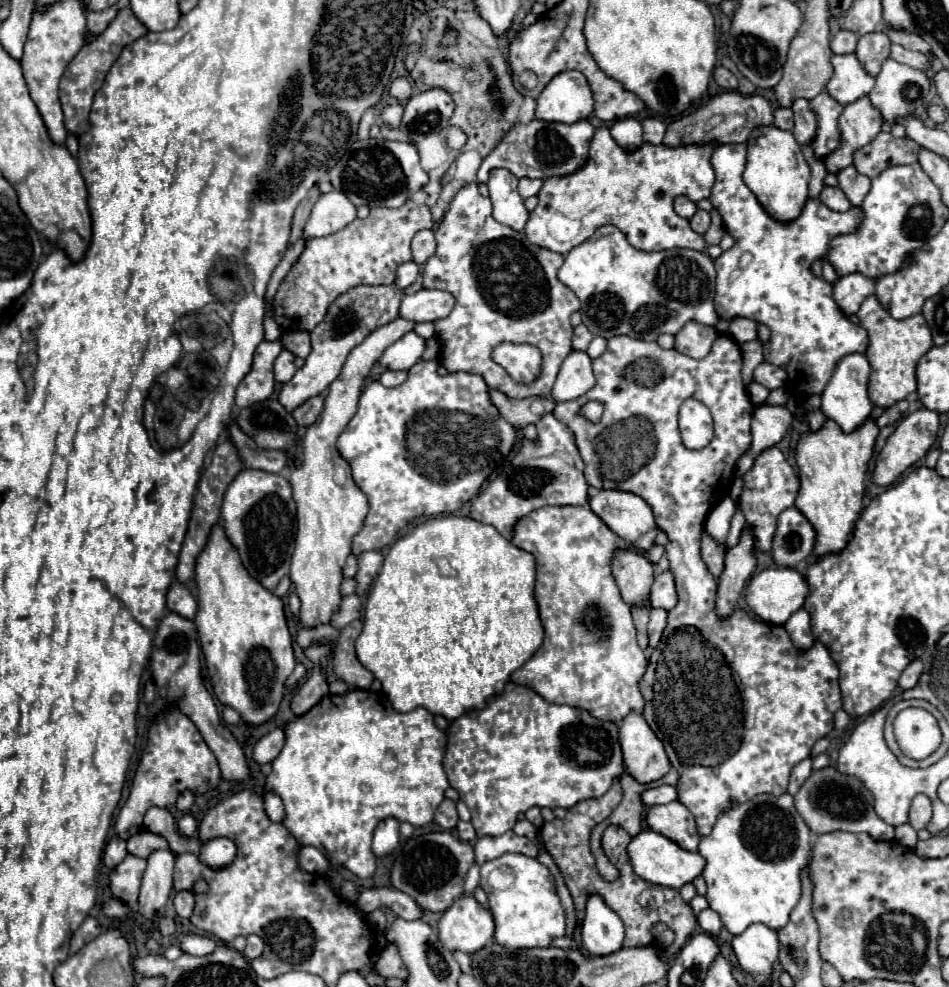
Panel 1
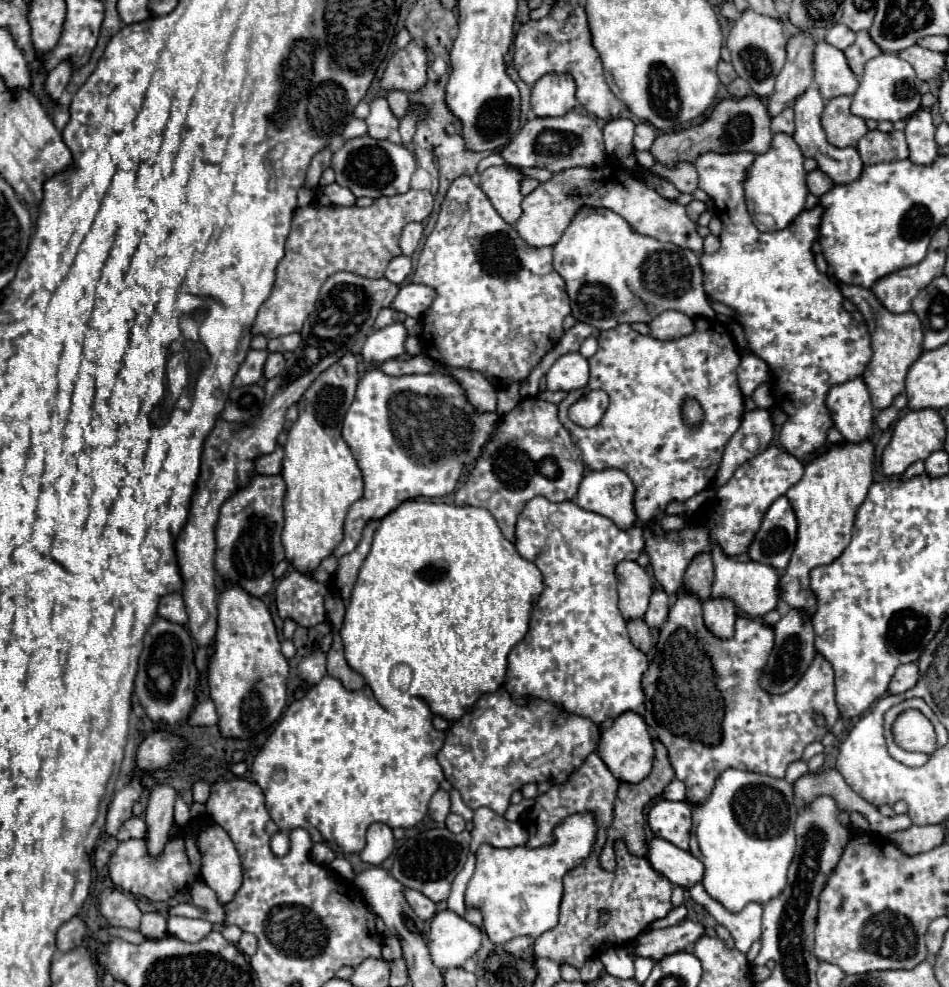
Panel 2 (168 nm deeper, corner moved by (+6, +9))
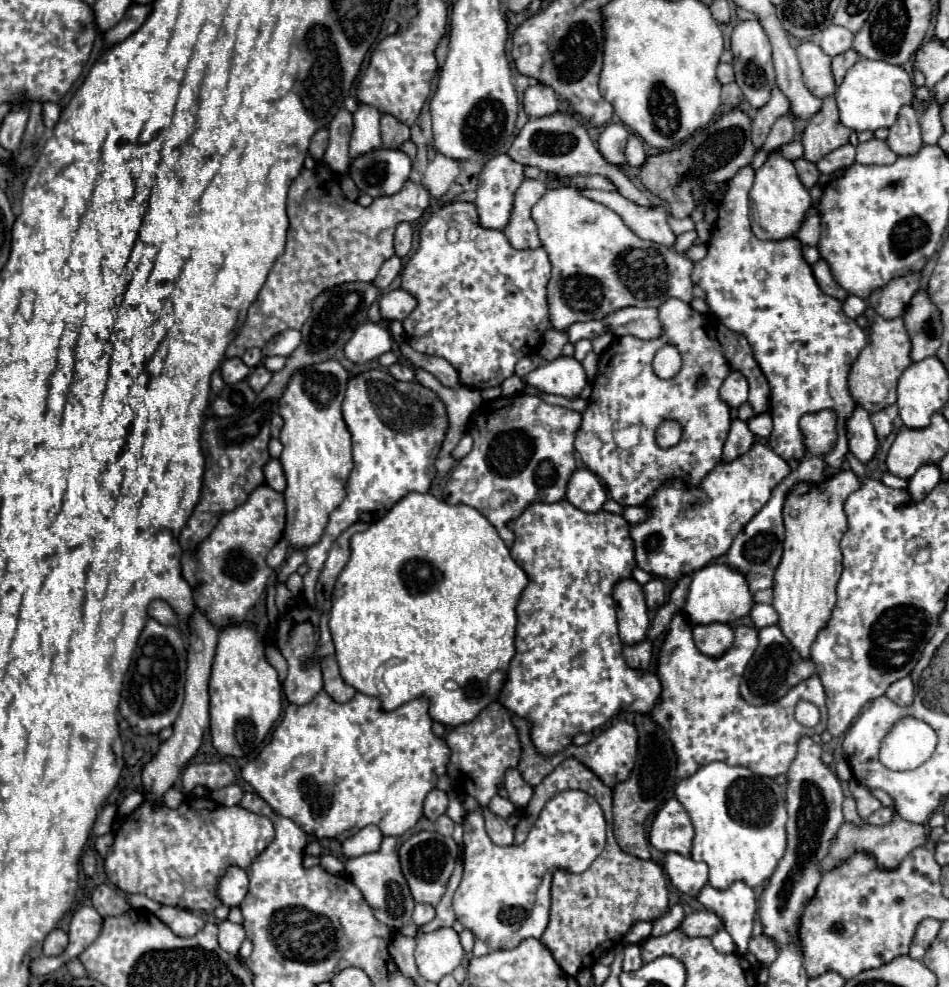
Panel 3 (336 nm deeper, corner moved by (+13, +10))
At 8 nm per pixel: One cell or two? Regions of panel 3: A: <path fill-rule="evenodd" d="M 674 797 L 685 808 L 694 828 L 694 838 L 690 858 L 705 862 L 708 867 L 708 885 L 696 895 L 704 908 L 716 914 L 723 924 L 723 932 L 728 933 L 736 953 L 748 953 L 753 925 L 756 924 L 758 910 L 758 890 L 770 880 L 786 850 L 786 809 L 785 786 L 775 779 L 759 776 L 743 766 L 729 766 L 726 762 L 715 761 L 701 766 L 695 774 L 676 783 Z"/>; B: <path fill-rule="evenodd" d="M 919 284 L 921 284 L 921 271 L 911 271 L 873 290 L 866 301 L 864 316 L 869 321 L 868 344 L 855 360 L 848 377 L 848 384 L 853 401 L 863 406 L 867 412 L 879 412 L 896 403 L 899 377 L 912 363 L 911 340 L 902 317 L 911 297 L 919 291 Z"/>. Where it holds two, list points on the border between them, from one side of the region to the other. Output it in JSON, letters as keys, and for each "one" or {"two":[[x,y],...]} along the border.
{"A":{"two":[[708,885],[716,889],[724,889],[733,881],[742,881],[757,890]]},"B":{"two":[[867,306],[869,305],[884,317],[901,317]]}}

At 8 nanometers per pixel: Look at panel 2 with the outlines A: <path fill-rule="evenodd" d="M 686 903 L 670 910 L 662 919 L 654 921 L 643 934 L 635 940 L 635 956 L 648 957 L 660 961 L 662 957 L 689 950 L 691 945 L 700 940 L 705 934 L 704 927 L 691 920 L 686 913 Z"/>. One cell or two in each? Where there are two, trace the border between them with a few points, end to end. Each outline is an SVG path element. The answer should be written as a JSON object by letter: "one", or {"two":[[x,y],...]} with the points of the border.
{"A":{"two":[[689,916],[671,926],[650,929],[643,933]]}}

